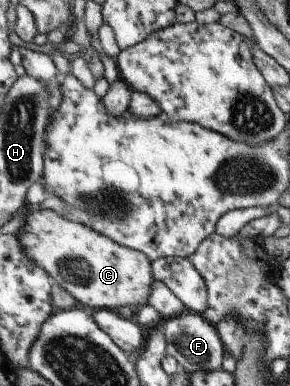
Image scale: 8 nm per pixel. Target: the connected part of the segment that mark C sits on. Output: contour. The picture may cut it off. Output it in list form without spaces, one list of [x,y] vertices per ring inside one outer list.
[[[34,207],[24,208],[24,223],[16,239],[25,256],[41,267],[81,308],[122,310],[146,302],[153,282],[152,270],[148,258],[139,251],[119,246],[105,235],[52,210]]]

